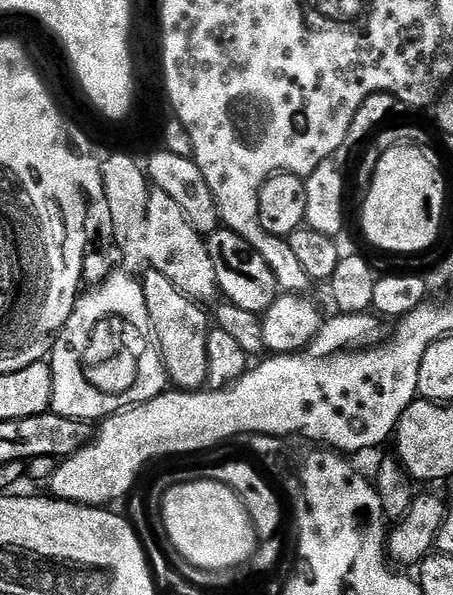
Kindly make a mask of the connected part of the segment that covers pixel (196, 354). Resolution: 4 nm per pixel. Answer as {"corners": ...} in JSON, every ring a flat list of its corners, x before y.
{"corners":[[148,269,143,276,146,311,150,315,152,335,168,368,169,382,180,391,203,390,208,384,207,337,210,330,210,317,204,314,205,306,178,291,178,287,158,271]]}

